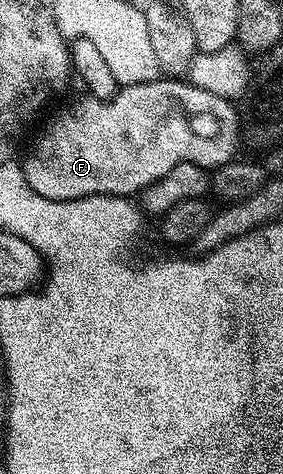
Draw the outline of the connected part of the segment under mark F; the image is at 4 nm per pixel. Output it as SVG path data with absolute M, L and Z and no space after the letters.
M162 76L153 82L144 84L132 84L116 90L115 94L109 99L98 99L91 96L78 98L71 106L66 106L46 127L42 130L42 135L34 142L34 154L30 154L26 159L21 159L21 166L25 169L26 179L32 188L40 196L48 200L76 200L77 198L87 198L97 194L120 194L123 196L134 196L144 190L151 183L159 181L161 177L168 175L170 169L175 168L176 164L191 162L203 168L217 168L225 162L235 161L238 150L238 134L240 138L240 114L236 109L235 103L228 98L221 98L204 88L192 85L188 80L175 80L170 76Z

